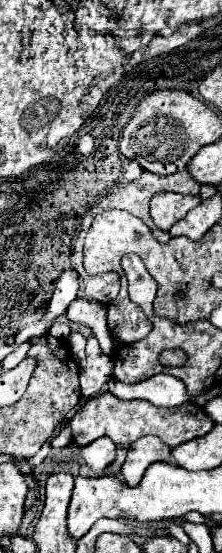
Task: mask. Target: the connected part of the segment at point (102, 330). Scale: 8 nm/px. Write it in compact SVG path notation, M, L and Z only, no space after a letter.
M74 299L68 307L68 317L72 321L78 321L78 323L84 323L88 325L96 339L100 341L100 347L106 355L112 355L114 353L114 339L108 331L108 323L106 323L106 307L100 305L100 303L94 303L94 301L88 301L88 299Z

